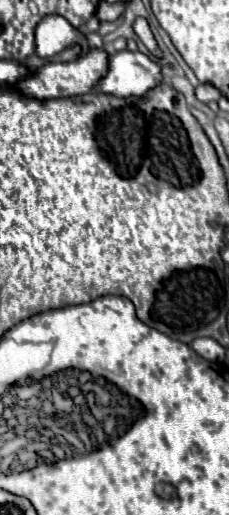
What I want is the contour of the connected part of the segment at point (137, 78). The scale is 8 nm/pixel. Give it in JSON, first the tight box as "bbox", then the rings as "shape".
{"bbox":[96,51,164,97],"shape":[[[120,51],[108,59],[106,75],[96,83],[96,91],[116,97],[142,97],[160,81],[164,81],[164,77],[148,55],[140,51]]]}

